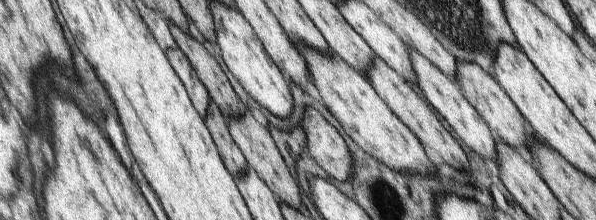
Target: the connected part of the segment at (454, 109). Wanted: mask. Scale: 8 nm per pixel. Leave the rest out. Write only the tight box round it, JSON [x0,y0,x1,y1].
[409,49,498,163]

